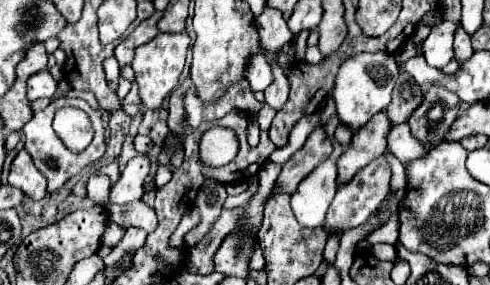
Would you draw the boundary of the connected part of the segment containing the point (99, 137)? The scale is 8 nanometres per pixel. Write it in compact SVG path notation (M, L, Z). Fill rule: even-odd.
M63 97L63 99L57 99L57 101L51 101L51 105L47 105L45 109L33 113L31 121L23 127L23 133L25 133L25 149L29 151L29 155L33 157L33 163L35 167L47 177L47 191L53 193L57 191L59 187L63 187L65 181L69 181L73 175L81 173L87 165L91 165L93 161L101 159L103 153L105 153L105 139L103 139L103 123L101 123L101 111L95 111L89 107L87 101L83 99L69 99L69 97ZM63 105L73 105L73 107L79 107L83 109L89 117L91 117L91 123L93 123L93 129L95 129L95 137L91 141L91 145L83 151L83 153L73 153L69 151L63 141L55 135L53 127L51 127L51 121L53 121L53 115L55 115L55 109L57 107L63 107Z

